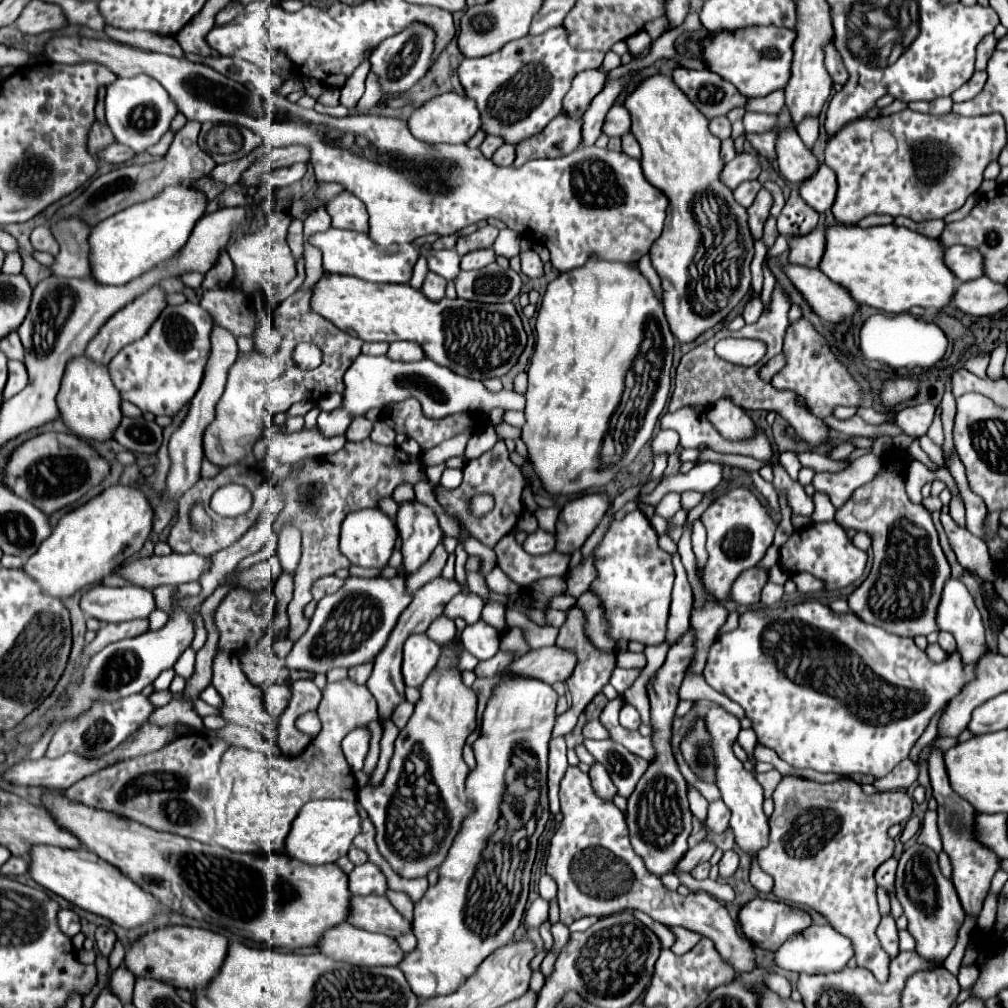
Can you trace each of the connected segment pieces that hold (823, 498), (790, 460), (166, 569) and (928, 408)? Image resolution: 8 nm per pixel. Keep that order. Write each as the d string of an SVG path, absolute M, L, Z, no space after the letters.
M816 491L816 493L814 493L814 505L816 505L814 515L812 515L812 521L814 521L814 523L822 523L822 521L832 521L832 519L834 519L836 509L834 509L834 505L830 503L830 497L828 497L826 493Z
M784 451L784 453L780 453L780 461L784 463L784 467L786 467L788 475L792 477L792 481L798 481L798 471L800 471L802 465L798 463L796 453L794 451Z
M172 553L168 557L146 557L132 561L124 569L118 569L130 583L140 587L158 587L158 585L174 585L188 581L198 581L212 567L212 557L196 555L196 553Z
M922 403L922 405L912 405L904 407L896 413L894 423L910 437L922 437L932 425L936 407L932 403Z

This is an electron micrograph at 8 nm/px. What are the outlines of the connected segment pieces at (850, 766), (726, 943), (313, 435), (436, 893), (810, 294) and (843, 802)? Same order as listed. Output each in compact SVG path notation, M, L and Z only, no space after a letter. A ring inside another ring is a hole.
M804 601L794 607L742 613L740 625L712 645L704 679L712 689L736 701L752 721L758 743L774 749L792 767L884 777L910 755L930 719L974 679L976 665L964 665L958 651L934 663L912 639L890 635L862 619L858 623L856 615L834 613L820 601Z
M568 767L560 783L560 805L564 819L552 837L546 873L558 883L560 921L564 925L586 915L606 917L620 911L642 911L660 923L670 927L680 925L712 939L720 955L730 961L736 971L754 969L756 961L750 943L736 933L732 917L718 899L704 891L680 897L676 891L666 891L660 877L646 871L642 857L636 855L630 845L624 813L612 801L592 791L588 773L582 773L578 767Z
M316 427L302 429L296 433L268 433L268 451L274 455L280 463L294 463L304 457L316 457L316 455L328 455L336 453L344 447L346 437L336 435L334 439L326 439L320 435Z
M502 673L500 683L486 705L480 737L472 745L476 769L472 769L466 779L466 797L474 805L474 811L466 813L462 831L458 831L442 867L438 869L438 883L430 885L414 907L412 923L418 947L412 953L406 953L400 965L420 1001L456 991L476 971L482 959L510 943L514 931L522 923L530 869L538 839L548 821L546 811L550 809L546 759L556 717L556 699L558 695L554 689L542 681L522 677L506 679L506 673ZM510 785L526 785L522 835L500 837L498 819L502 817L502 801ZM528 827L534 829L530 829L530 835L524 835Z
M788 265L788 277L796 285L796 289L804 295L816 315L830 323L844 323L854 313L858 313L860 305L850 299L850 293L840 283L826 279L822 271L802 267L802 265Z
M784 775L772 799L776 807L770 815L770 839L768 845L758 853L760 867L774 877L772 893L784 903L820 911L838 933L846 935L852 941L858 967L866 967L880 983L886 983L890 975L890 957L886 955L886 951L882 951L880 939L876 937L880 913L876 901L874 871L894 855L894 839L888 837L888 829L910 819L912 799L902 791L866 795L858 783L848 779L818 783L796 775Z

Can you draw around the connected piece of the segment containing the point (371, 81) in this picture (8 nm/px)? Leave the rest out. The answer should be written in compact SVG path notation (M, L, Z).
M368 73L368 77L366 77L366 93L362 95L362 99L358 101L358 109L360 111L368 111L368 109L372 109L380 99L382 99L382 87L380 87L380 83L378 83L378 75L374 75L374 73Z

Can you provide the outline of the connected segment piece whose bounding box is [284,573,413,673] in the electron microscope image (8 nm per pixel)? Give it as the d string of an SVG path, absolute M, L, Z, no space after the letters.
M404 575L394 579L356 579L348 577L344 587L318 601L318 609L306 633L294 643L286 657L288 669L326 673L332 667L354 667L376 659L394 629L400 613L412 601L412 594L404 587Z

